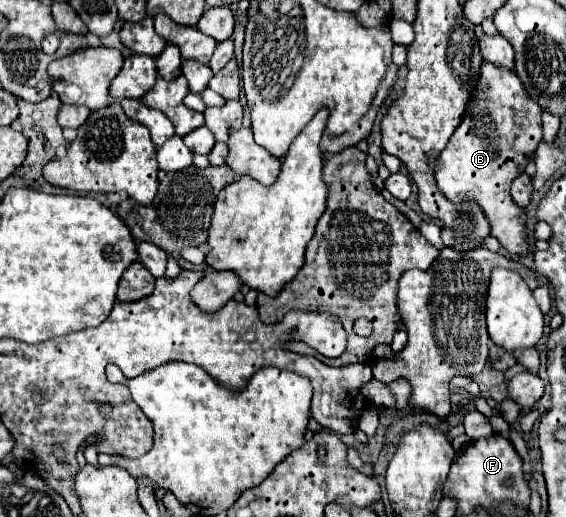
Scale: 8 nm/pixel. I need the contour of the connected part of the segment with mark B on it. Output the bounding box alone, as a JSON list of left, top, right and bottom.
[435,63,541,255]

